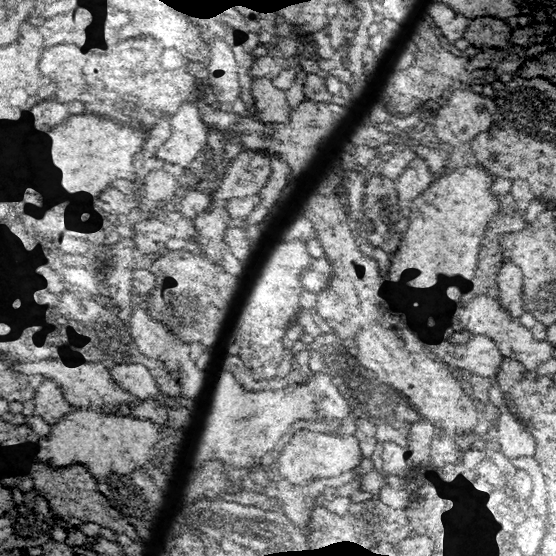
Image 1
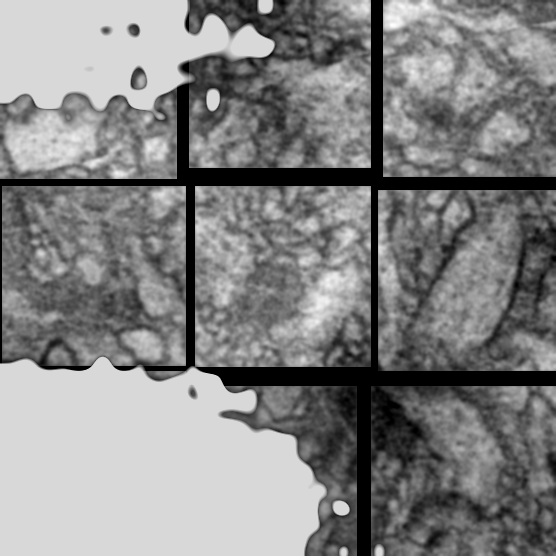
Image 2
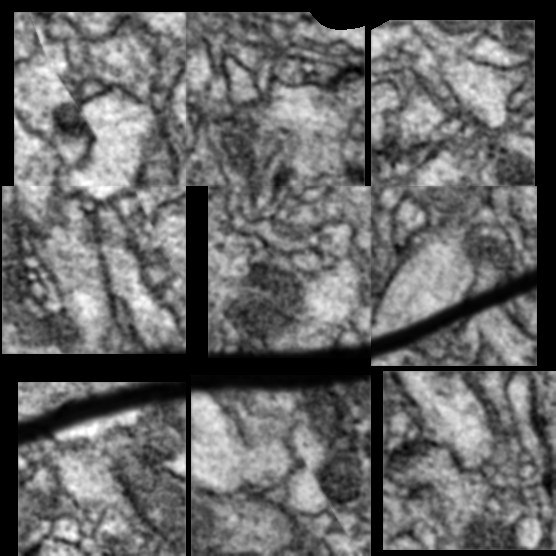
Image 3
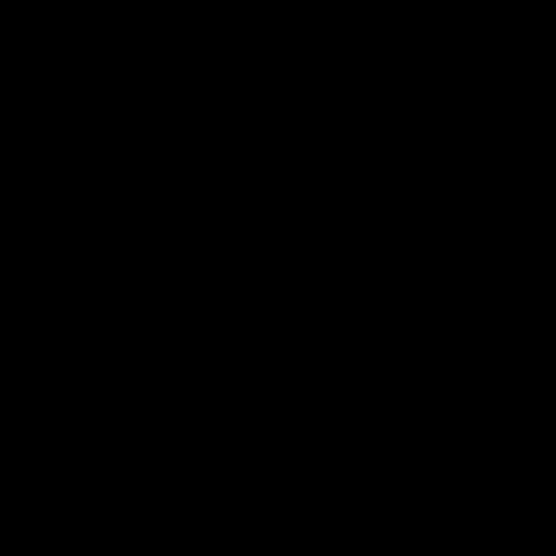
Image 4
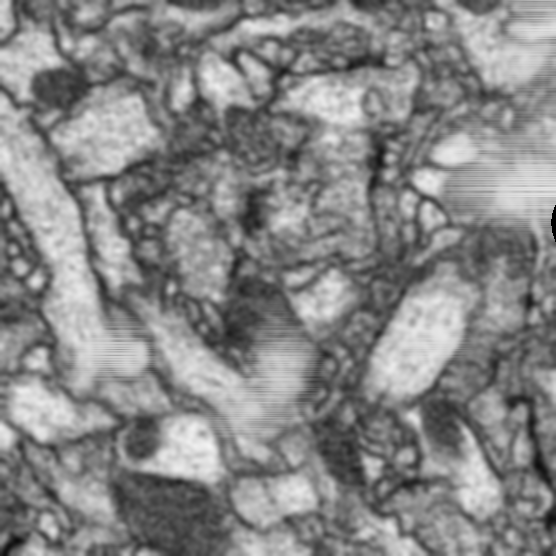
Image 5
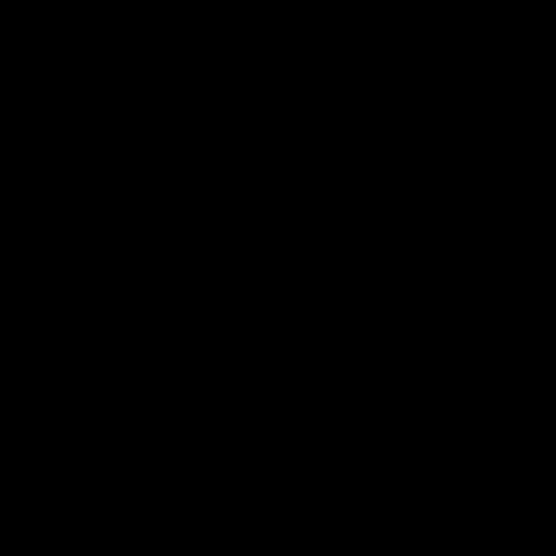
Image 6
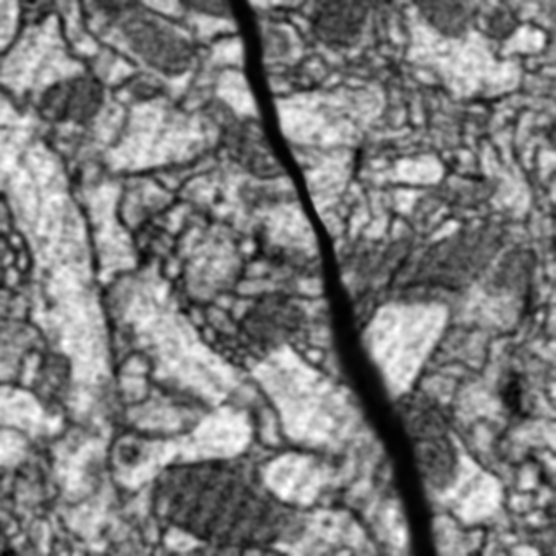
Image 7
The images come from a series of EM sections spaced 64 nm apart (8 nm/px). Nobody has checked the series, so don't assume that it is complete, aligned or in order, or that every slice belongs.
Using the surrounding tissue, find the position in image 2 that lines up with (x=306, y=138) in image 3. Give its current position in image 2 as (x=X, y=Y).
(x=337, y=105)

